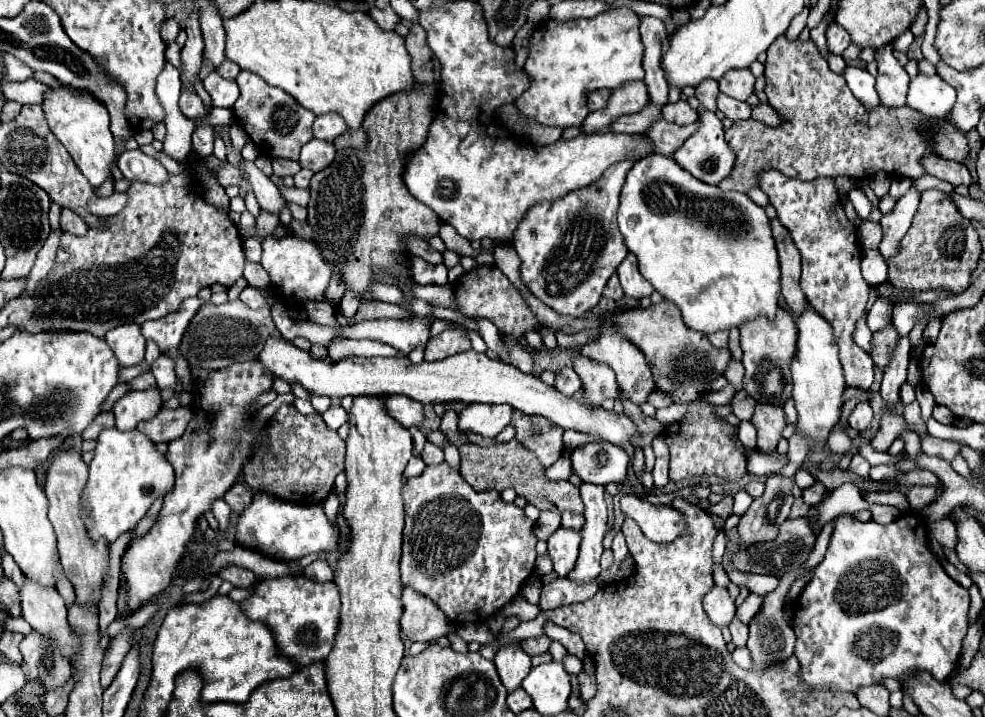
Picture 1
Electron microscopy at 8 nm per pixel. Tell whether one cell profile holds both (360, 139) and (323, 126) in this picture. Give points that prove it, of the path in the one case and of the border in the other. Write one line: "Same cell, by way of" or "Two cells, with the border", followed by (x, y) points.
Two cells, with the border (333, 142), (338, 137), (340, 137), (340, 135), (345, 134), (345, 132), (349, 128)

